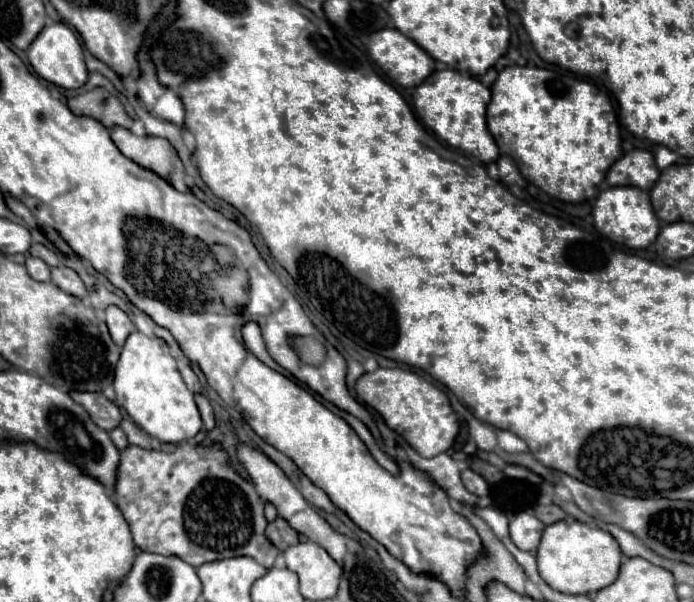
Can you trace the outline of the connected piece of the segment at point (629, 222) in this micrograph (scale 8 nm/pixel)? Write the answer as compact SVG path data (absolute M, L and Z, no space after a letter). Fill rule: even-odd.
M610 187L604 189L594 205L594 225L610 241L628 249L646 249L660 233L660 221L654 217L648 191L634 187Z

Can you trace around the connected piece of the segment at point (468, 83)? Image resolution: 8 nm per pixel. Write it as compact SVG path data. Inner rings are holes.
M454 69L434 71L414 91L414 109L418 117L448 145L460 149L480 163L498 161L498 145L494 143L486 125L486 105L490 103L490 89L474 77L464 77Z

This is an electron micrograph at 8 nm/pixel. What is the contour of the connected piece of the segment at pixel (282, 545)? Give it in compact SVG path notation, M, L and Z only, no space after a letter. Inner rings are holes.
M276 519L272 525L268 525L266 535L268 535L268 539L270 539L280 551L284 551L286 547L290 547L290 545L296 543L296 533L294 533L294 531L286 525L286 521L282 521L282 519Z

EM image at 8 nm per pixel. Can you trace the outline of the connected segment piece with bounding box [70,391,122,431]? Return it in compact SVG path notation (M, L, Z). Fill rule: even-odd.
M70 391L70 397L80 403L92 417L92 421L102 427L104 431L112 431L120 425L122 421L122 411L118 405L108 401L102 393L80 393L80 391Z

